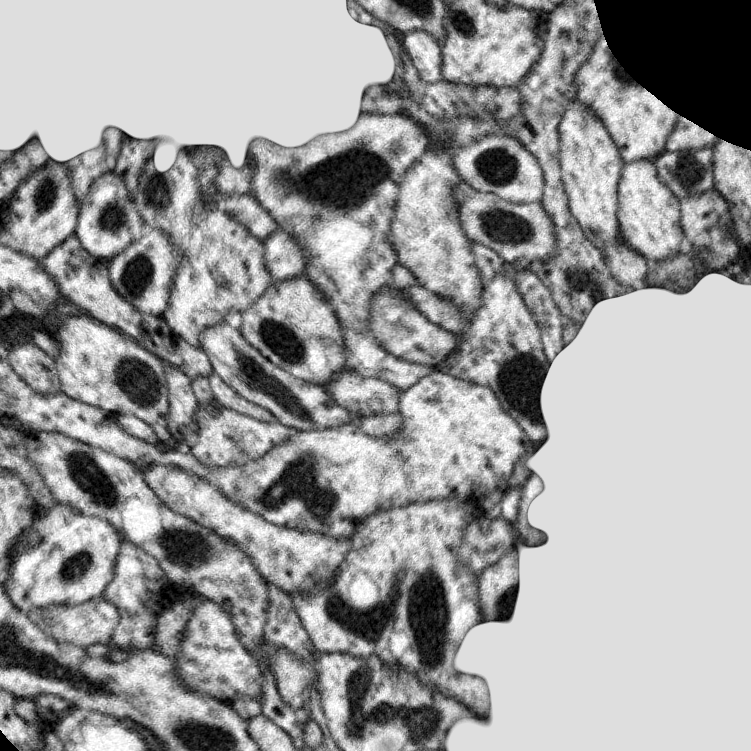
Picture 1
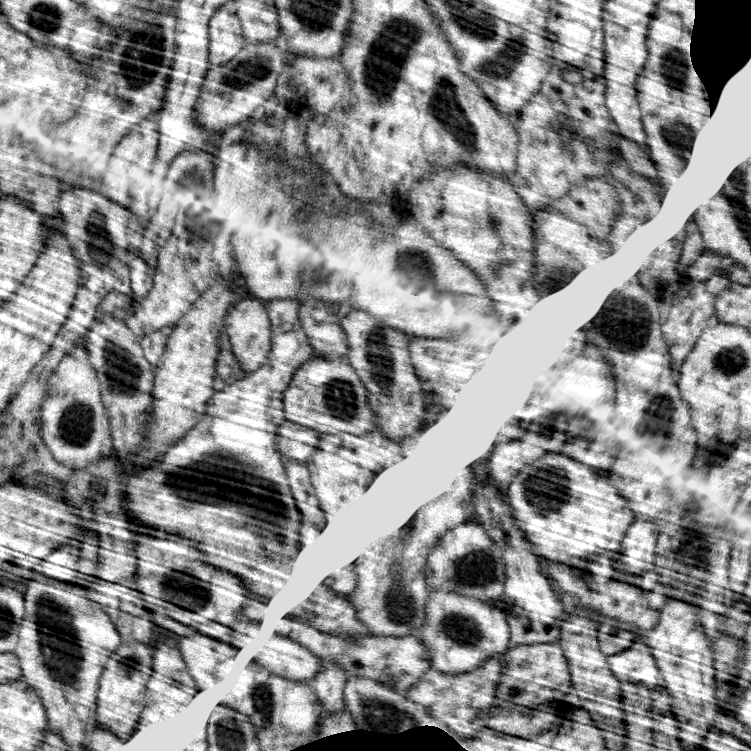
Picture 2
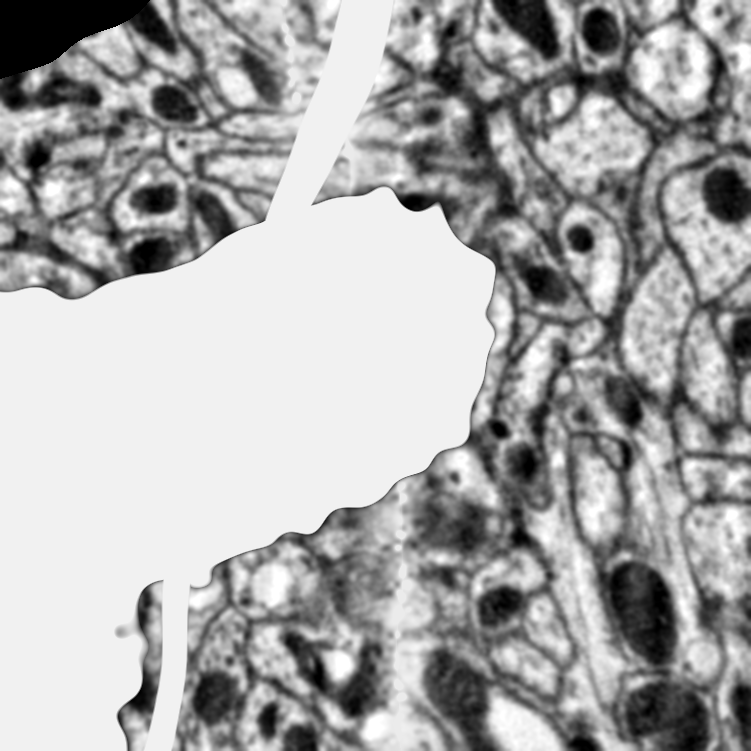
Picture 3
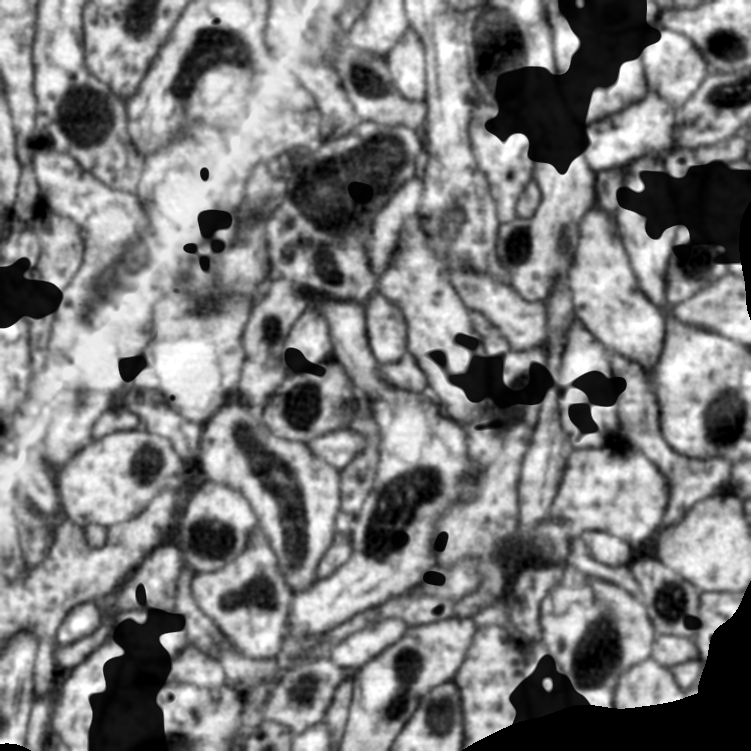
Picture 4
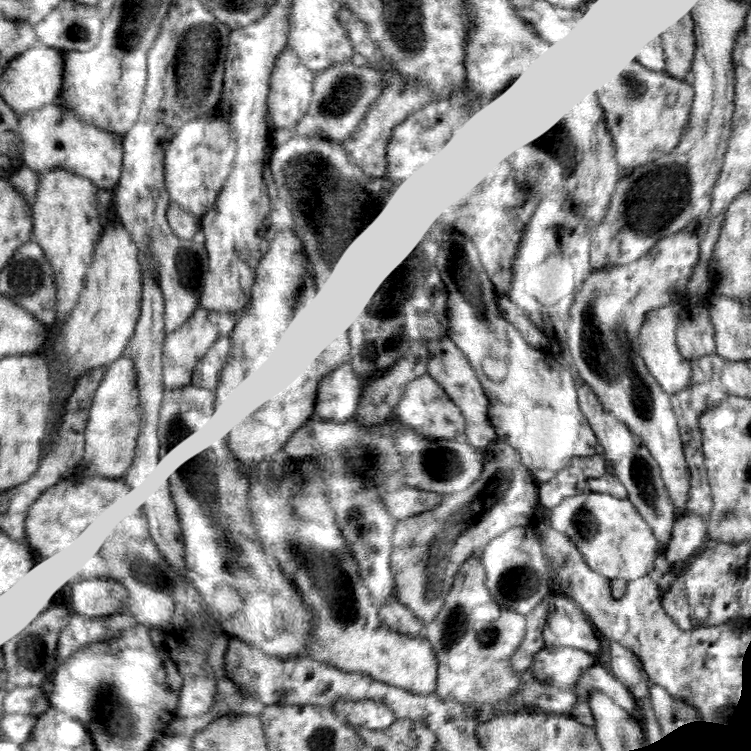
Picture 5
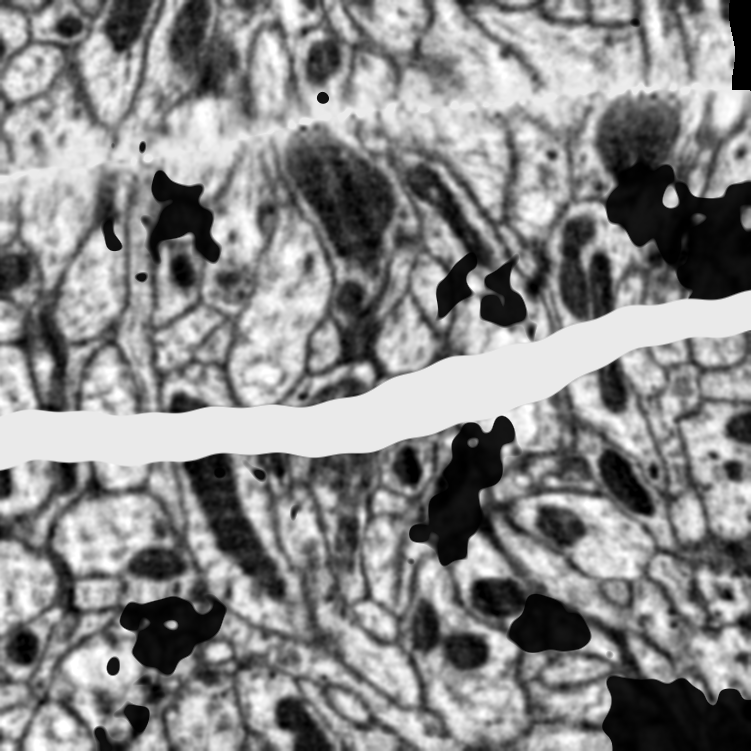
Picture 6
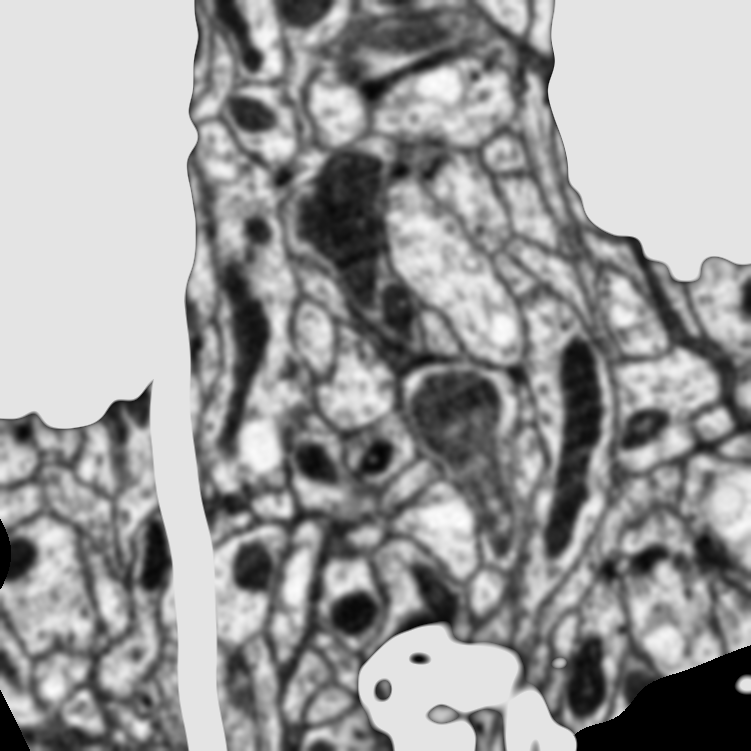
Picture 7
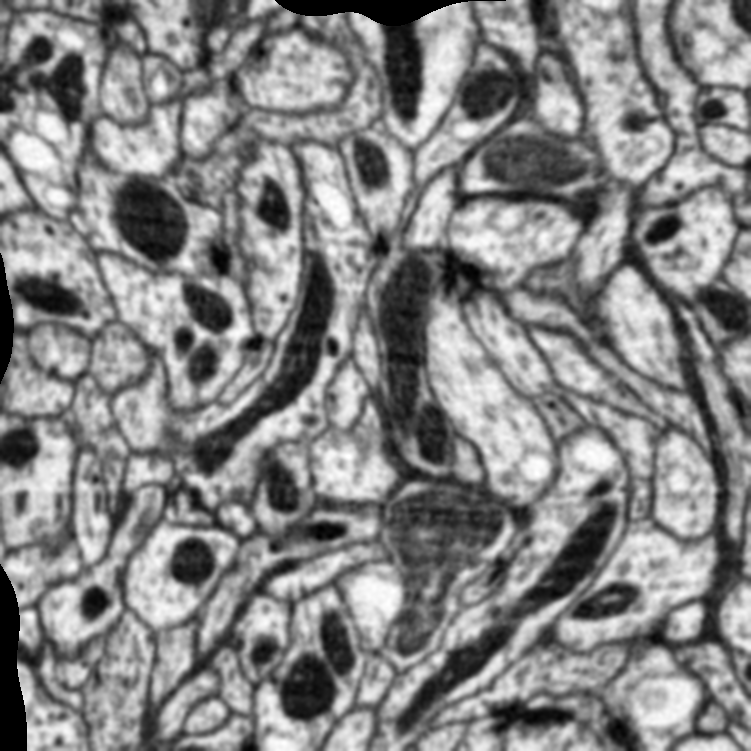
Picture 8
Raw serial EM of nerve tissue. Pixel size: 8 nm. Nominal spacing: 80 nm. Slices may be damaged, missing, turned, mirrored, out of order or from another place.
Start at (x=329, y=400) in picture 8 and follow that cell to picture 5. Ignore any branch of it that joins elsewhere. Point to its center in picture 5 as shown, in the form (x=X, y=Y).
(x=450, y=368)

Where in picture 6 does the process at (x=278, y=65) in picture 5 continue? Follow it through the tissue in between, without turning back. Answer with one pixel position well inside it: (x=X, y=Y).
(x=271, y=73)

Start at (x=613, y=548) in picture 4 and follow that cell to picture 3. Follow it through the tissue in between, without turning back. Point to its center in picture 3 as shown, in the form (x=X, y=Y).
(x=558, y=100)

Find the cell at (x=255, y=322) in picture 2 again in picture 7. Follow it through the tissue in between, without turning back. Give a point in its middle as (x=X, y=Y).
(x=441, y=343)

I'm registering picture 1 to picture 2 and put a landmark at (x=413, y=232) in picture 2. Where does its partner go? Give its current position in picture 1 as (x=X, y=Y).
(x=338, y=522)

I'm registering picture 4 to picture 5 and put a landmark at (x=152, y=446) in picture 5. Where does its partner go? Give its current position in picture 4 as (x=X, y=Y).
(x=543, y=408)

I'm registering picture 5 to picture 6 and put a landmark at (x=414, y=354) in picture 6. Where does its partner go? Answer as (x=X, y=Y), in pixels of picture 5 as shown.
(x=450, y=425)

